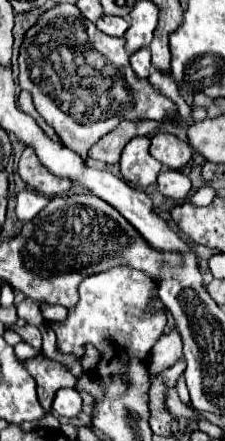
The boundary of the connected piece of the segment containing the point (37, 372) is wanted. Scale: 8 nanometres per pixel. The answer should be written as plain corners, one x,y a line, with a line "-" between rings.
38,355
34,359
26,359
22,363
38,385
38,401
44,407
44,411
52,409
52,399
58,389
76,385
76,377
70,371
66,371
56,361
46,359
44,355

